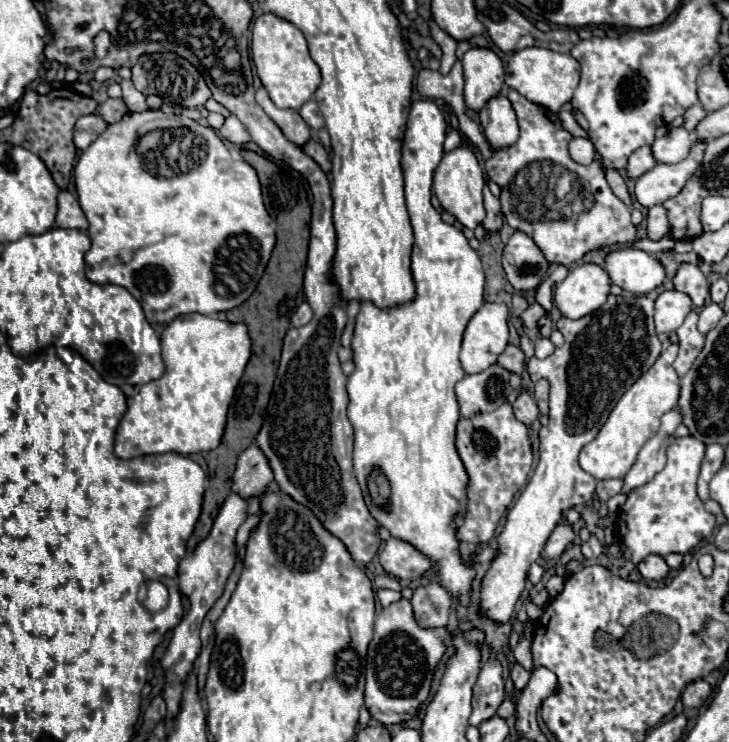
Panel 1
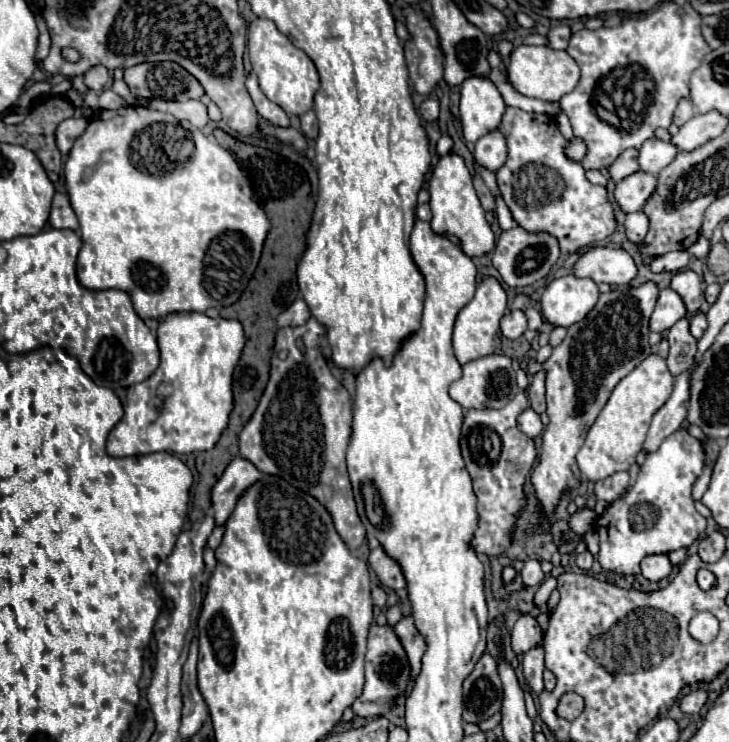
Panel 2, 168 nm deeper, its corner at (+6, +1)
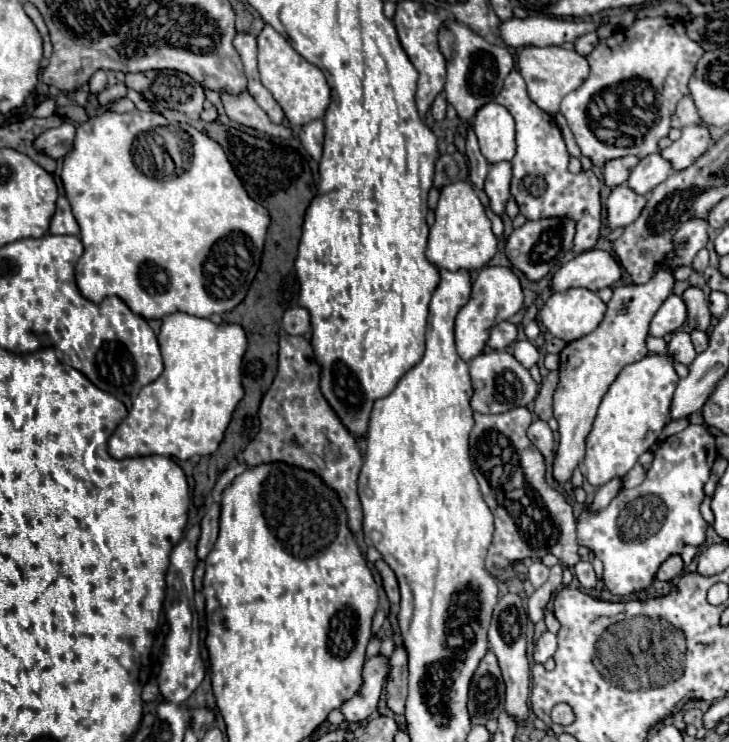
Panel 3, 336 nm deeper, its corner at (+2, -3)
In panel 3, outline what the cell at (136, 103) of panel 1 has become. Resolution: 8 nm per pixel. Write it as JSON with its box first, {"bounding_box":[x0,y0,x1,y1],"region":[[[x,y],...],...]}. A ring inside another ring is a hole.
{"bounding_box":[98,83,126,105],"region":[[[116,83],[116,85],[112,85],[112,87],[106,87],[106,89],[98,95],[98,101],[100,101],[100,105],[108,105],[110,101],[120,99],[120,97],[126,97],[126,85],[124,85],[124,83]]]}

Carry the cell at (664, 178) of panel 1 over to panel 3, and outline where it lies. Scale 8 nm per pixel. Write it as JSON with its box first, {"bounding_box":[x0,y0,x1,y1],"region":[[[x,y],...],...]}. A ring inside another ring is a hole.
{"bounding_box":[606,185,646,229],"region":[[[618,185],[612,189],[606,199],[606,223],[610,229],[626,227],[634,223],[640,211],[646,205],[646,197],[638,197],[638,193],[630,193],[626,185]]]}

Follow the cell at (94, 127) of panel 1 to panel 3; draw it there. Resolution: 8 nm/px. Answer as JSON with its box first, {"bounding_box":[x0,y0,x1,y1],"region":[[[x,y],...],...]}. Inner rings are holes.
{"bounding_box":[34,121,76,159],"region":[[[66,121],[56,129],[44,131],[34,141],[34,147],[36,147],[36,151],[40,151],[52,159],[62,159],[70,151],[70,145],[74,141],[74,133],[76,133],[76,127]]]}

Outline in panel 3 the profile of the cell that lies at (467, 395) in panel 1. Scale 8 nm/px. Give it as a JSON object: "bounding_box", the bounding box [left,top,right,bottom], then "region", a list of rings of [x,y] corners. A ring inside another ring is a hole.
{"bounding_box":[470,351,538,413],"region":[[[508,351],[480,353],[470,361],[470,377],[474,387],[472,409],[478,413],[506,413],[514,407],[526,407],[538,395],[538,383],[530,377],[528,369]]]}

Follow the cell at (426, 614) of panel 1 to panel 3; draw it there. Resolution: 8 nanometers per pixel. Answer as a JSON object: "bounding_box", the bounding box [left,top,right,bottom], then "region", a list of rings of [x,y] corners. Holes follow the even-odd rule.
{"bounding_box":[386,645,408,715],"region":[[[400,645],[400,647],[396,647],[394,655],[390,657],[390,673],[388,673],[388,679],[386,679],[386,703],[398,715],[404,713],[406,693],[408,693],[406,651]]]}

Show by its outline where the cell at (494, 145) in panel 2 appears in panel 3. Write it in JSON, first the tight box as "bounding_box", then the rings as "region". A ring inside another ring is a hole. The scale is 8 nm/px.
{"bounding_box":[484,161,512,215],"region":[[[502,161],[498,165],[492,165],[484,183],[484,191],[490,201],[490,209],[496,215],[504,215],[506,203],[510,199],[510,179],[512,179],[512,169],[508,161]]]}

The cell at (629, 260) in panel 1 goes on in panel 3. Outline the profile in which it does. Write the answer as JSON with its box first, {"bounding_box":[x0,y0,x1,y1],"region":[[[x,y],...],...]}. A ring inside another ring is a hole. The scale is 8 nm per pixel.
{"bounding_box":[550,249,622,293],"region":[[[588,249],[578,253],[574,259],[564,263],[550,279],[550,289],[554,293],[566,291],[570,287],[586,287],[590,291],[600,291],[612,287],[622,275],[618,261],[598,249]]]}

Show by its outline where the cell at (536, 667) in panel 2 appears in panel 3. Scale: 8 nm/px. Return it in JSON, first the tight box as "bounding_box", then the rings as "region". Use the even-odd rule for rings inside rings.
{"bounding_box":[534,631,556,663],"region":[[[544,631],[534,645],[534,661],[546,663],[554,655],[554,651],[556,651],[556,635],[550,631]]]}

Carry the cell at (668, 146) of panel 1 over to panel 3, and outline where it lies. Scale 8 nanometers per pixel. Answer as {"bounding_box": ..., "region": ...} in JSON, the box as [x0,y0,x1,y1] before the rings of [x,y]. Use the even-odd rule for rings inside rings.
{"bounding_box":[626,153,672,195],"region":[[[654,153],[650,157],[644,157],[630,173],[626,185],[638,193],[638,195],[648,195],[656,185],[666,181],[666,177],[672,173],[670,163],[662,161],[660,153]]]}

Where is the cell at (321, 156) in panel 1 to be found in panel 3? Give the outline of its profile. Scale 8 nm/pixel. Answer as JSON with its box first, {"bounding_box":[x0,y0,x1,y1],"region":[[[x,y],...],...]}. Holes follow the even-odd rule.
{"bounding_box":[220,91,290,137],"region":[[[220,91],[220,99],[224,103],[224,111],[226,115],[236,121],[242,123],[246,127],[264,131],[272,137],[290,137],[290,129],[284,125],[274,125],[266,113],[262,113],[262,109],[258,109],[258,103],[250,97],[248,91],[240,91],[240,93],[226,93]]]}

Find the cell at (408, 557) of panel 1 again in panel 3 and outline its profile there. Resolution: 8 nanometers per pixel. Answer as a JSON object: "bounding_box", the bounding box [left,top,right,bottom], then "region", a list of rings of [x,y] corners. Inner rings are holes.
{"bounding_box":[374,559,400,603],"region":[[[380,559],[380,561],[376,561],[374,563],[374,567],[376,567],[376,571],[380,573],[380,577],[382,577],[382,583],[384,583],[384,591],[386,591],[386,595],[388,595],[388,599],[390,599],[390,603],[398,603],[400,601],[400,593],[398,593],[398,581],[396,581],[396,575],[394,575],[394,571]]]}

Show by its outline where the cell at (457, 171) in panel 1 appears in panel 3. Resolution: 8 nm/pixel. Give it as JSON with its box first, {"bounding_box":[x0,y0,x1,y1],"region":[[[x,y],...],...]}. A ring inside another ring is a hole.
{"bounding_box":[426,181,498,271],"region":[[[458,181],[452,185],[442,187],[438,207],[436,207],[436,221],[430,227],[428,249],[426,257],[438,269],[458,271],[458,269],[482,269],[496,253],[498,241],[492,233],[490,219],[486,217],[484,205],[480,203],[474,187],[466,181]]]}

